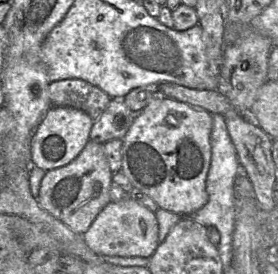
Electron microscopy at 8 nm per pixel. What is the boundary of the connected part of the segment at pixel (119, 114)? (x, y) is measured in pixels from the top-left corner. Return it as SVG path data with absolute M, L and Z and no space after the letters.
M111 98L106 109L94 121L89 140L103 144L112 139L122 139L137 114L126 106L123 99Z

